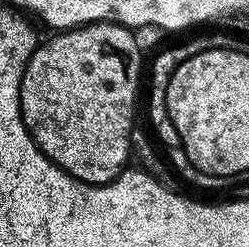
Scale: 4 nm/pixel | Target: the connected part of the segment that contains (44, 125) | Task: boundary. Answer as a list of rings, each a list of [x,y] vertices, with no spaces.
[[[86,23],[82,27],[73,27],[70,31],[51,34],[49,36],[51,39],[47,43],[45,41],[39,42],[34,48],[32,57],[26,63],[24,77],[20,85],[20,109],[22,110],[24,125],[36,141],[38,148],[57,167],[64,169],[82,183],[111,183],[116,176],[122,174],[127,166],[126,158],[128,160],[131,158],[130,132],[135,130],[136,127],[136,123],[134,123],[134,102],[138,99],[138,74],[142,71],[142,51],[138,48],[134,35],[135,32],[131,28],[124,27],[121,23]]]

